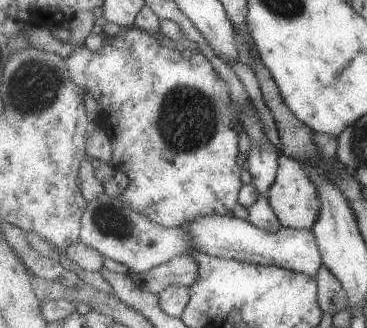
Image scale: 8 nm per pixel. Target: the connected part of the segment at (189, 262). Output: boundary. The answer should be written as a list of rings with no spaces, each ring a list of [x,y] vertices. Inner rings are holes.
[[[177,256],[167,263],[155,266],[143,274],[128,272],[141,291],[150,291],[160,294],[169,286],[192,286],[198,282],[201,265],[197,257]],[[141,284],[143,287],[141,288]]]

